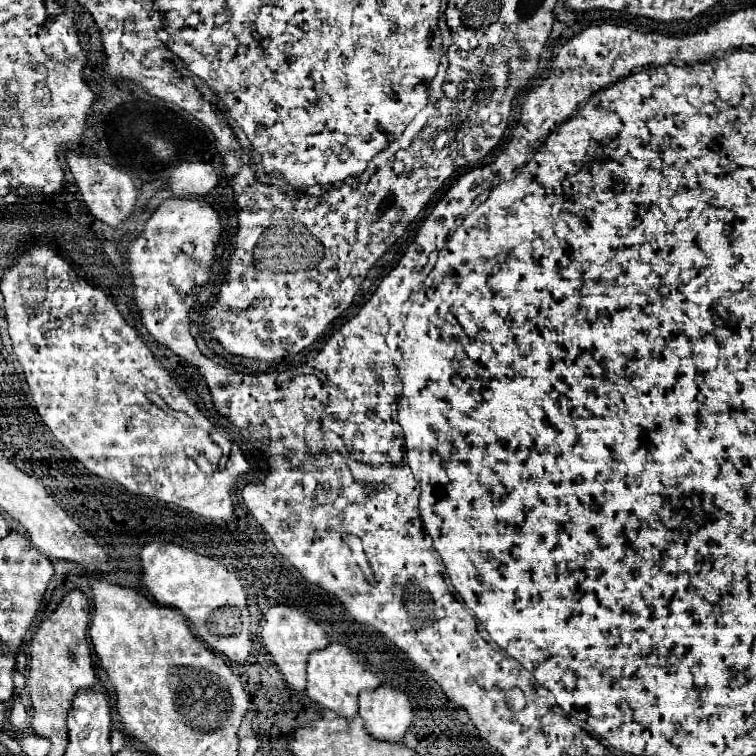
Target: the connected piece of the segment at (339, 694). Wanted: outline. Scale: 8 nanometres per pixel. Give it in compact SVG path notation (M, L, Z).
M331 642L327 648L311 652L307 662L307 696L333 710L335 714L343 716L345 720L353 720L357 716L357 696L363 690L375 690L379 686L379 678L373 676L369 670L363 668L363 664L353 656L353 652L339 644Z

